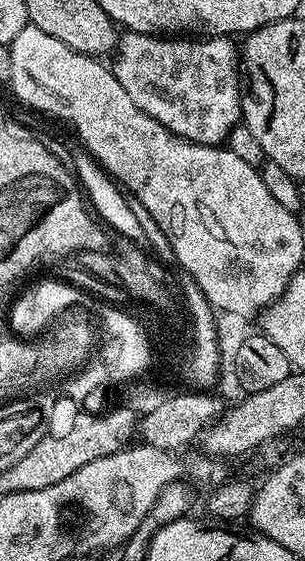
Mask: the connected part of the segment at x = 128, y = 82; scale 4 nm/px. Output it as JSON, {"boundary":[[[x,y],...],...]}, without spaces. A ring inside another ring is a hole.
{"boundary":[[[128,30],[118,35],[113,69],[117,80],[121,80],[121,88],[129,92],[133,104],[137,104],[141,112],[153,116],[157,124],[178,138],[217,146],[228,141],[231,130],[241,122],[243,113],[241,50],[236,43],[234,46],[231,42],[234,41],[227,36],[156,36]]]}

